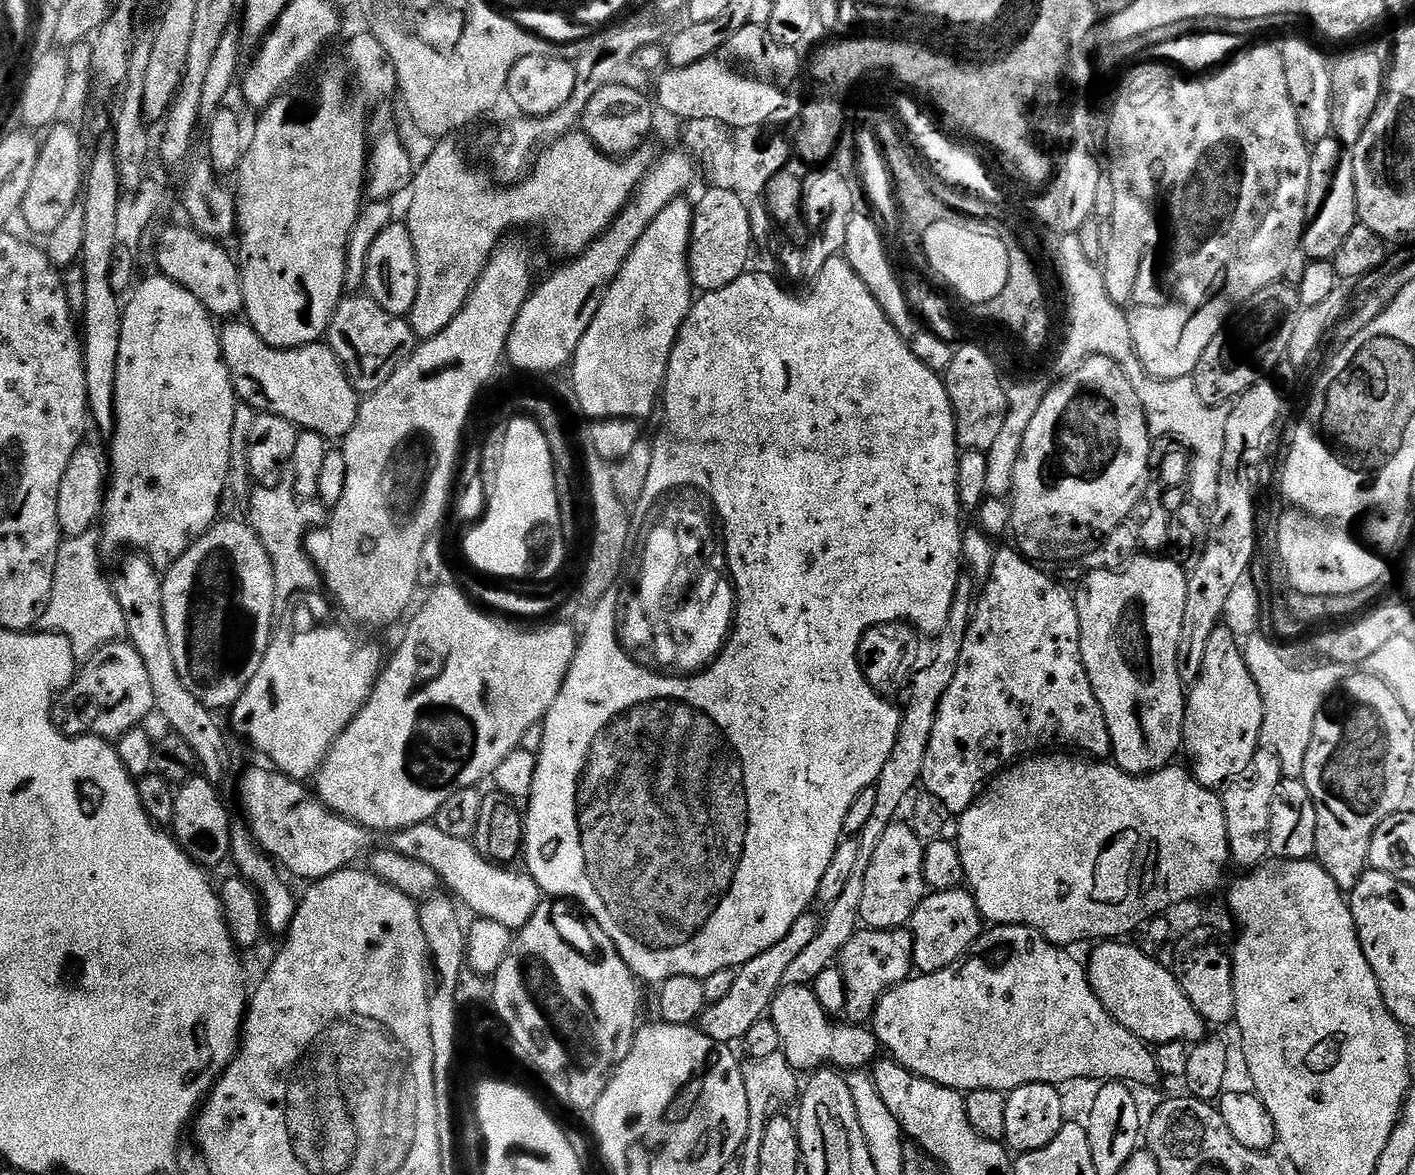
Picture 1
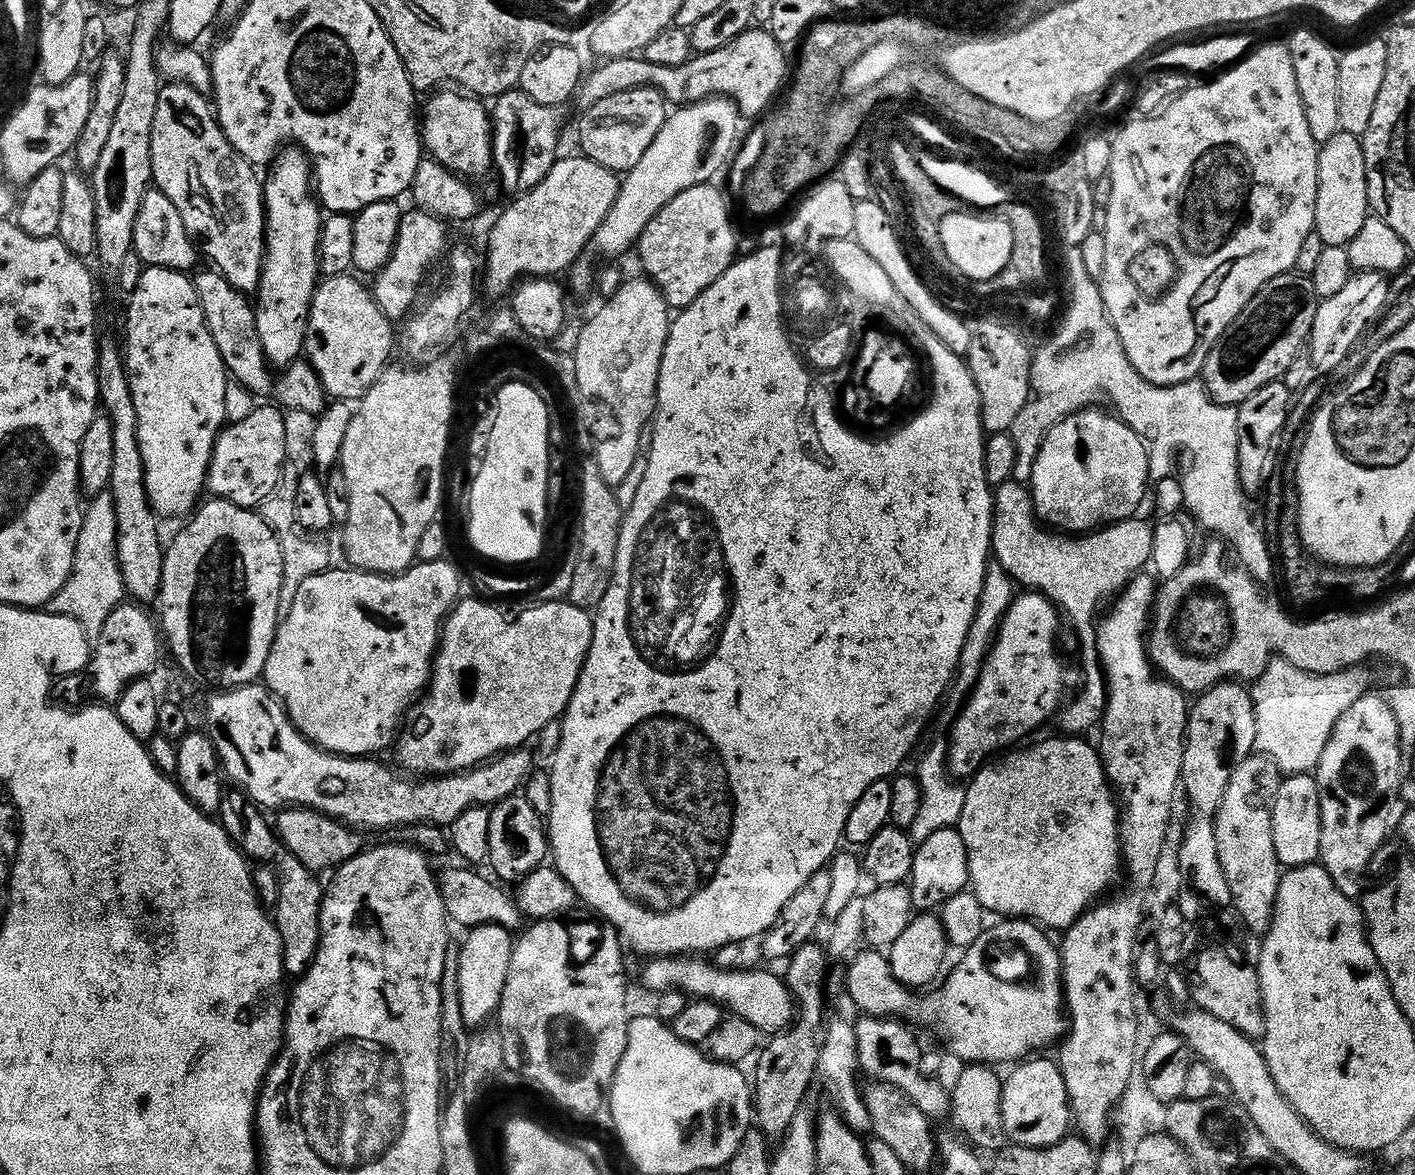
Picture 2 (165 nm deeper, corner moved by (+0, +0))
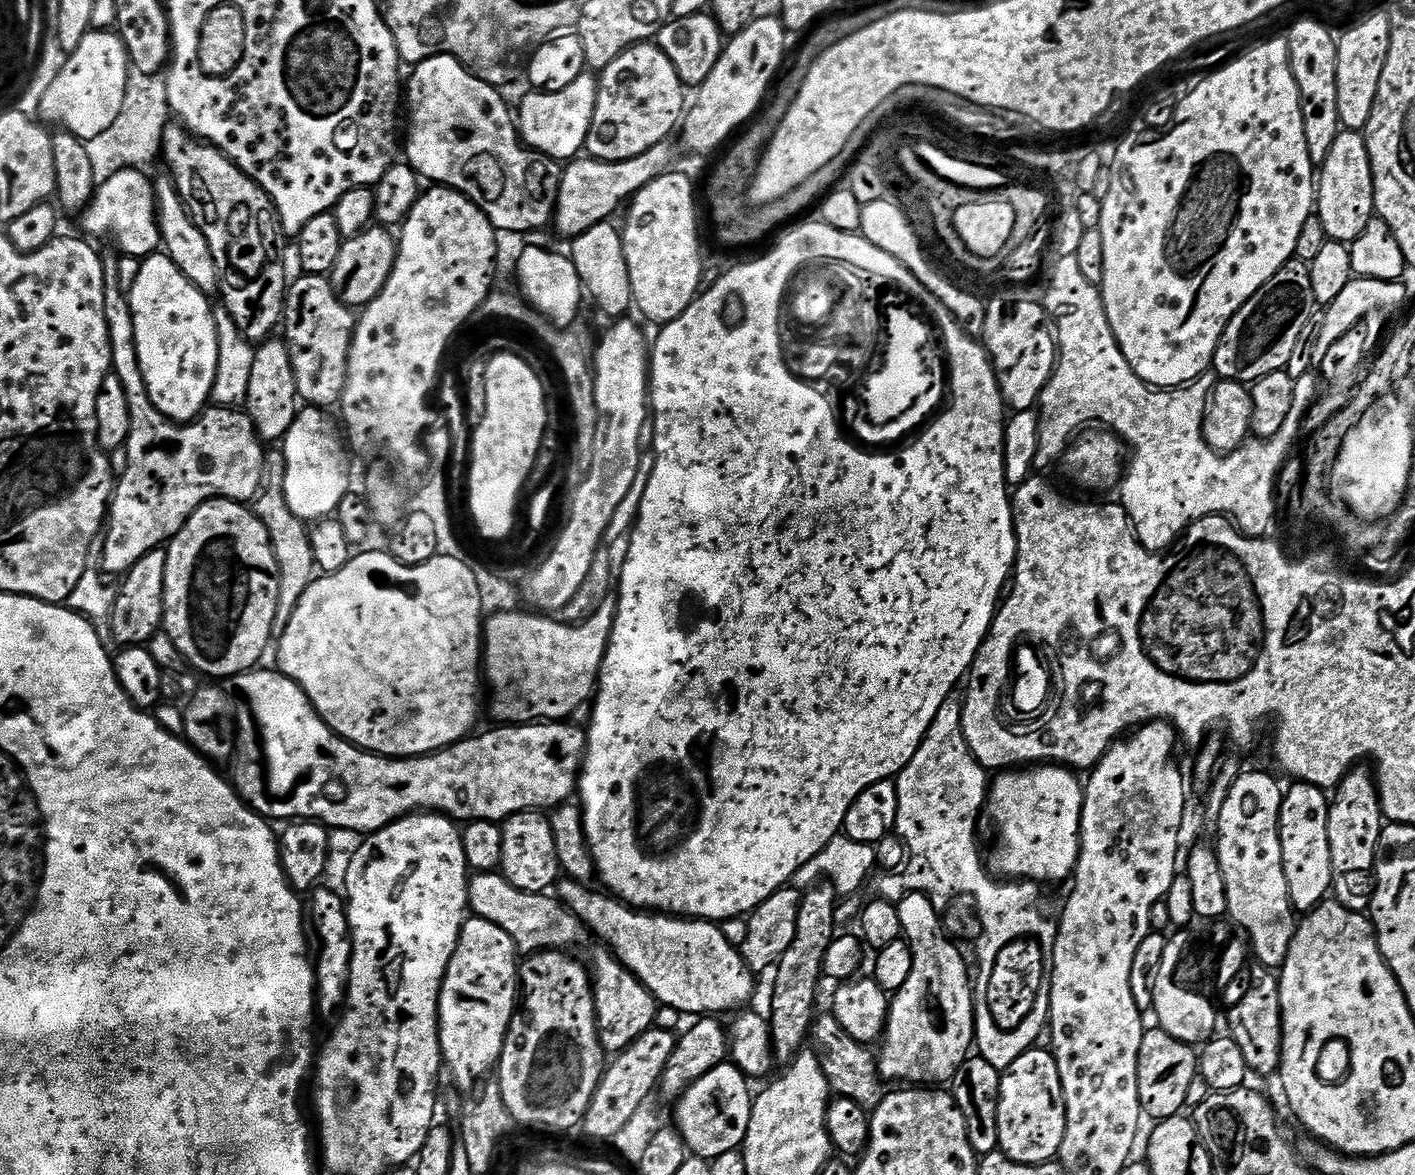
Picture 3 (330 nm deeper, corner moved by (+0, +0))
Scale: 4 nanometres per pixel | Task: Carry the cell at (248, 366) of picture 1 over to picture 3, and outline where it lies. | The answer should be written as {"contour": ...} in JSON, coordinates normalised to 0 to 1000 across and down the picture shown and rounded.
{"contour":[[[111,128],[105,132],[107,135],[106,145],[103,148],[105,154],[105,168],[107,170],[107,188],[113,194],[114,211],[117,217],[122,220],[123,226],[140,243],[145,252],[150,254],[153,251],[155,237],[154,226],[151,226],[151,216],[148,216],[148,209],[140,196],[139,186],[136,182],[134,172],[131,169],[127,161],[126,151],[122,142],[118,130]]]}

